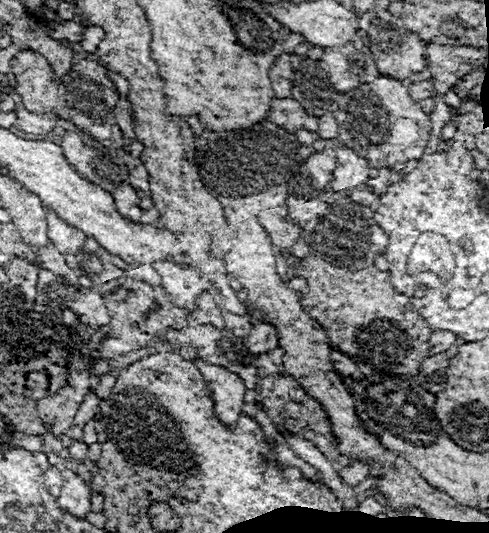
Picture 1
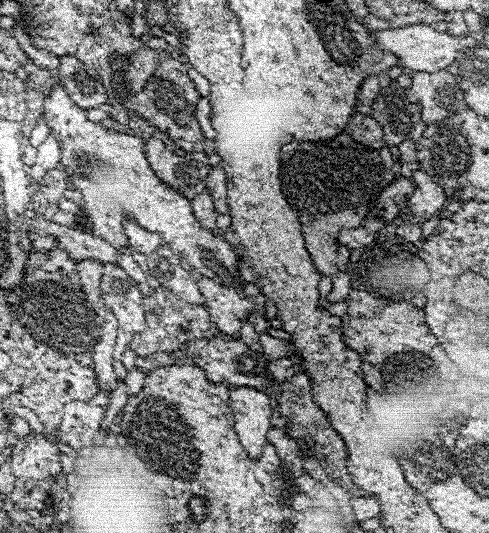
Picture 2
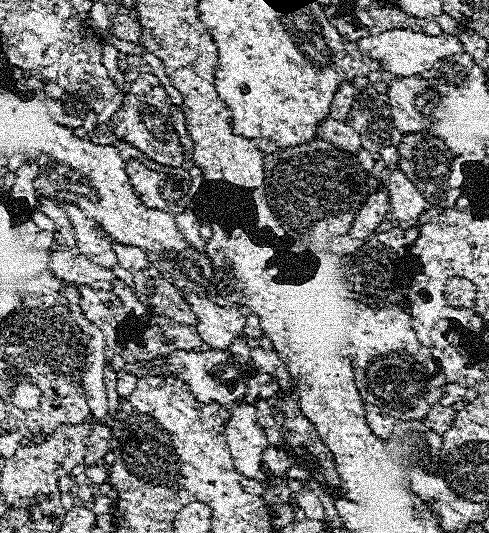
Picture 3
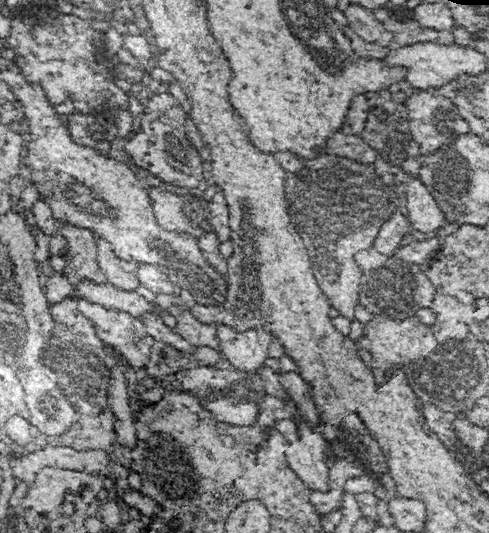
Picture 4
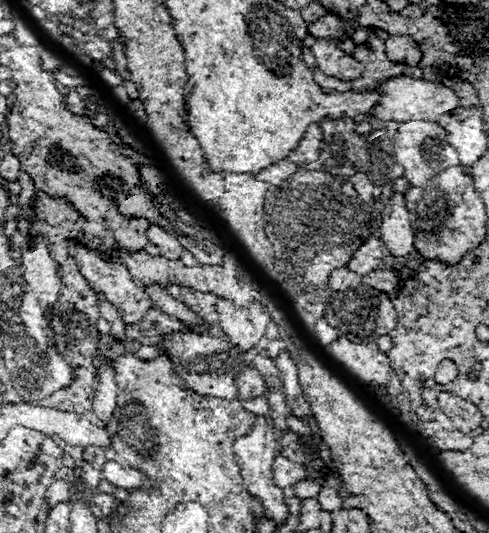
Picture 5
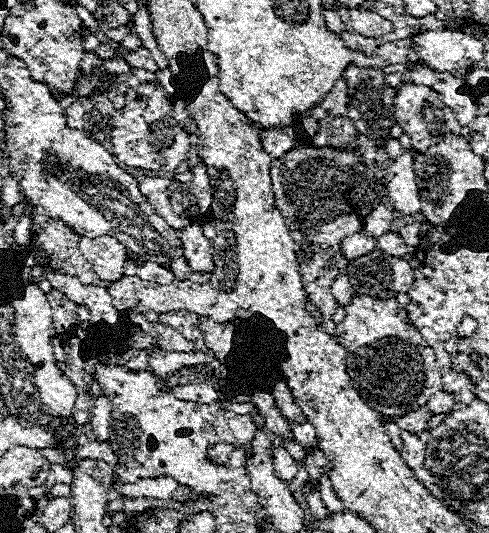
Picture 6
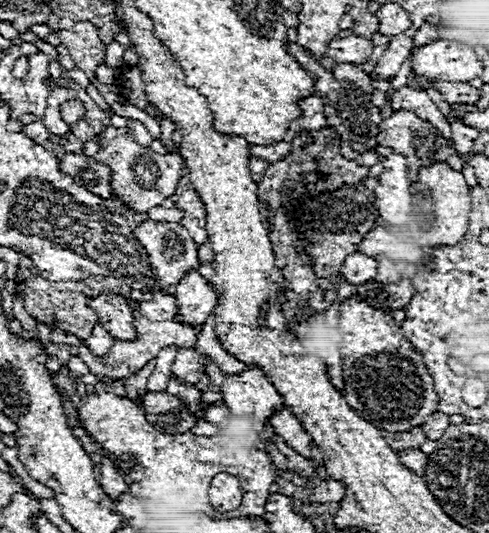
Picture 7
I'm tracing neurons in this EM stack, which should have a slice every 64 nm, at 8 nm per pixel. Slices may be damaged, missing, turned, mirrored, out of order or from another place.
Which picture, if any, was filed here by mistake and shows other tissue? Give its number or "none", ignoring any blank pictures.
none

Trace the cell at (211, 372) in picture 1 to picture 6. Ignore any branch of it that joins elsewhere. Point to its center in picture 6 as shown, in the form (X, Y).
(280, 506)

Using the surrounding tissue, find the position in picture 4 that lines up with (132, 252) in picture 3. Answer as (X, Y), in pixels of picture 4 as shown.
(153, 272)

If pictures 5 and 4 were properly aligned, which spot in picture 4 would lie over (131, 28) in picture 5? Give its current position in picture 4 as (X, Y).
(162, 21)

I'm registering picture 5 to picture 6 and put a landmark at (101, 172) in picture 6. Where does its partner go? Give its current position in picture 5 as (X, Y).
(104, 161)

